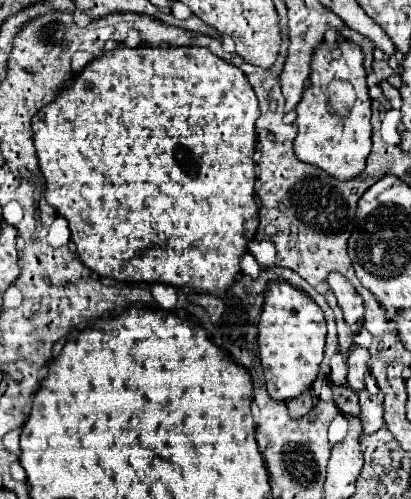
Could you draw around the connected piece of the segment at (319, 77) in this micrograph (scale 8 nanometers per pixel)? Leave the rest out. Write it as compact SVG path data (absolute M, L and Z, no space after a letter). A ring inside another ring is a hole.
M343 40L339 42L341 56L335 60L331 56L329 46L323 42L313 54L311 60L311 74L309 74L309 84L303 90L303 96L295 108L297 112L297 126L299 134L293 142L295 154L301 162L313 164L331 176L339 180L351 180L359 176L365 170L367 156L371 152L371 98L367 92L367 82L365 82L365 68L363 68L363 52L357 48L357 44ZM333 78L345 80L353 86L355 90L355 104L349 108L347 116L335 116L335 112L329 110L329 100L325 96L327 86Z

